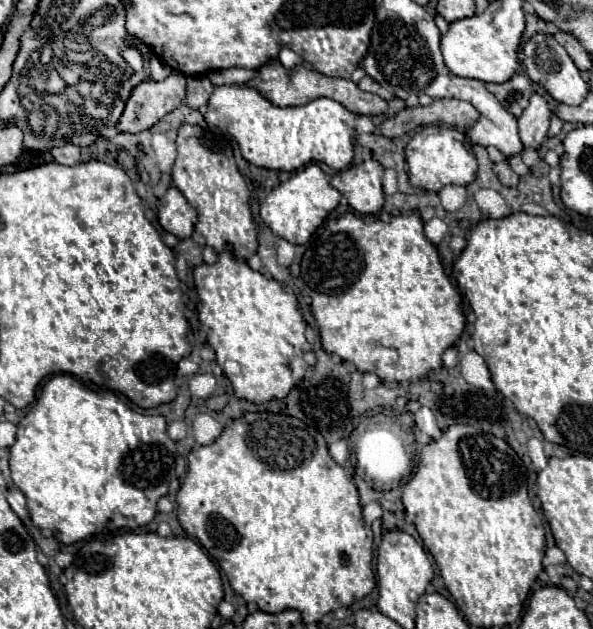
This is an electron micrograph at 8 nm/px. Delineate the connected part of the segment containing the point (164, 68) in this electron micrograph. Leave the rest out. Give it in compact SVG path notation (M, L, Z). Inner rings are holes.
M154 57L154 59L152 59L152 63L150 63L150 75L152 75L156 81L166 79L170 73L174 73L174 69L170 69L168 65L164 65L158 57Z

